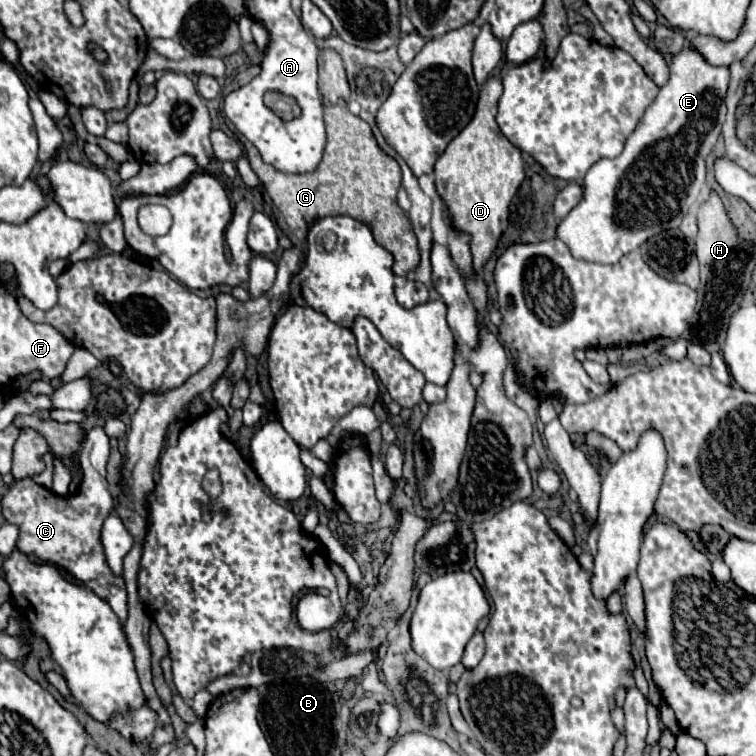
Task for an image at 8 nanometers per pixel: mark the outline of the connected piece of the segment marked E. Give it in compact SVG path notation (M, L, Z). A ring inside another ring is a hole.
M684 47L670 63L670 79L660 87L656 99L646 107L636 129L626 139L624 151L614 159L596 161L584 177L582 201L560 221L556 237L562 239L576 259L594 263L618 263L618 259L638 249L646 239L666 229L680 227L682 217L696 203L706 183L706 157L712 153L726 119L724 95L728 89L728 67L712 67L706 59Z

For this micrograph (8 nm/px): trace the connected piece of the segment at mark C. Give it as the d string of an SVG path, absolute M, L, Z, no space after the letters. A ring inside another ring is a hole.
M94 425L92 429L86 431L86 437L80 445L78 455L82 459L84 479L76 495L72 495L70 499L64 497L62 501L58 501L58 495L54 495L50 489L36 485L32 479L20 479L4 493L2 515L8 523L20 529L16 547L22 553L36 555L38 559L46 563L54 563L60 569L66 569L68 573L72 573L78 581L90 587L100 599L110 603L112 611L124 623L128 617L124 579L112 575L104 559L104 549L100 545L100 527L114 507L112 495L108 493L108 481L106 481L106 469L104 469L108 461L108 453L110 453L108 435L102 425ZM112 587L118 587L118 593L112 593Z

